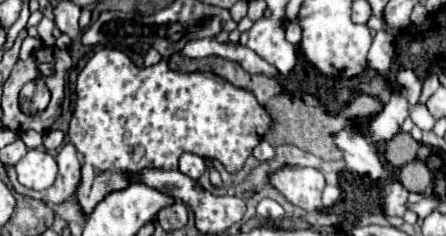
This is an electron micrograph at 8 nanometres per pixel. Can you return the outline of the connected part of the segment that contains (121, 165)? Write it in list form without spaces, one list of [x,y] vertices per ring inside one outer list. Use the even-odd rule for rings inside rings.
[[[108,48],[97,51],[77,77],[77,105],[69,127],[69,139],[83,157],[75,201],[87,215],[93,213],[109,191],[123,191],[129,187],[129,173],[149,167],[161,171],[177,169],[183,151],[217,159],[227,171],[237,171],[271,125],[271,117],[257,103],[253,93],[233,87],[215,73],[177,73],[169,69],[167,61],[153,67],[137,67],[120,49]]]

